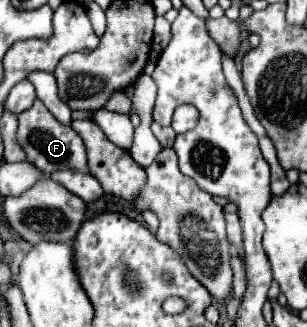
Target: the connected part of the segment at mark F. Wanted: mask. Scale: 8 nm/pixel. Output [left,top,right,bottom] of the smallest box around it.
[16,99,90,175]

